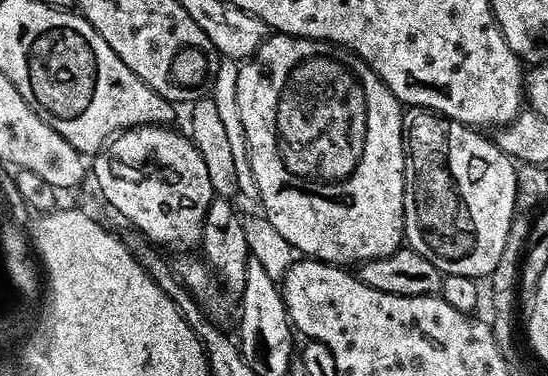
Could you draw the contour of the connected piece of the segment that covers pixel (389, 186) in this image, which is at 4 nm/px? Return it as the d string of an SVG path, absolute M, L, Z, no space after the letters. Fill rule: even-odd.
M268 35L267 41L251 55L251 59L242 61L238 68L239 73L235 76L235 108L239 111L239 124L243 127L244 138L247 139L247 160L251 163L251 176L255 179L255 188L259 191L260 202L263 203L263 208L261 208L262 215L266 216L267 221L281 233L281 238L285 238L285 242L289 242L292 249L304 257L313 260L324 260L326 264L337 264L340 266L358 266L365 260L385 258L397 251L405 240L403 234L403 114L405 108L389 90L389 86L385 86L385 82L381 82L381 78L377 73L360 56L356 56L354 52L348 52L340 48L338 44L329 43L328 40L310 40L304 36Z

